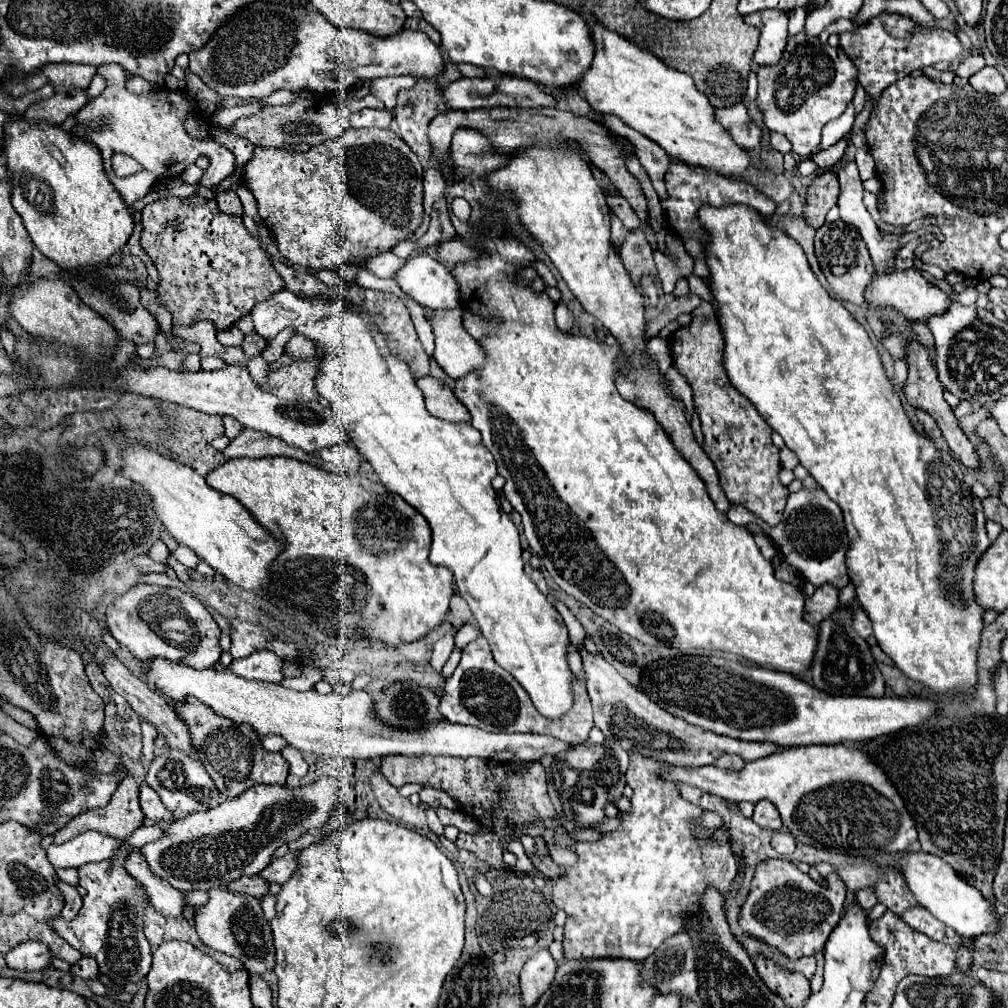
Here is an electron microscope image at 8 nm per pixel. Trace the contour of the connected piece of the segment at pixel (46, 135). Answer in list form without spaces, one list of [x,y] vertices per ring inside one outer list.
[[[9,122],[5,128],[5,156],[9,180],[13,182],[13,208],[23,218],[31,240],[45,258],[55,262],[61,270],[77,270],[107,264],[113,256],[121,254],[133,232],[133,218],[123,198],[107,180],[101,152],[93,148],[91,142],[73,136],[59,126],[45,126],[45,122],[41,128],[39,124],[33,126],[27,122]]]

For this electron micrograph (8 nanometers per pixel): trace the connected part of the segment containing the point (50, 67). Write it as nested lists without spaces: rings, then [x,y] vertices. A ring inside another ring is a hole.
[[[47,64],[43,66],[43,74],[49,78],[49,84],[55,92],[71,92],[89,88],[97,68],[85,64]]]

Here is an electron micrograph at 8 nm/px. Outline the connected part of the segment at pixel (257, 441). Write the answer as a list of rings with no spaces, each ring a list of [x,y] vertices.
[[[241,430],[241,434],[229,442],[229,446],[221,452],[227,460],[229,458],[239,458],[239,456],[247,456],[247,458],[263,458],[263,456],[291,456],[303,462],[311,462],[315,464],[313,454],[307,454],[299,448],[293,448],[289,444],[285,444],[283,440],[269,436],[265,432],[257,432],[257,430]]]

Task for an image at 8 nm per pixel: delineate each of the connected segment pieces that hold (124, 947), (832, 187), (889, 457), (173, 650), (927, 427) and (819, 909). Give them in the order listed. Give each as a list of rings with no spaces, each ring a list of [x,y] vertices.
[[[123,846],[111,860],[81,866],[79,884],[87,888],[81,912],[69,922],[63,918],[55,918],[49,922],[61,938],[65,938],[83,956],[95,958],[99,970],[119,984],[123,984],[123,980],[139,982],[151,968],[151,944],[145,940],[141,920],[141,908],[147,900],[147,894],[123,866],[129,852],[131,846]]]
[[[823,172],[819,174],[809,190],[807,190],[807,206],[803,210],[803,218],[809,226],[821,228],[825,224],[825,216],[831,206],[837,204],[839,196],[839,182],[833,172]]]
[[[729,204],[723,208],[703,206],[699,210],[701,224],[709,230],[711,244],[705,248],[707,264],[711,268],[709,284],[715,296],[715,302],[719,306],[719,326],[725,338],[725,370],[731,378],[731,384],[753,402],[757,412],[765,418],[765,422],[781,434],[785,440],[785,446],[795,452],[799,462],[809,470],[809,474],[817,480],[817,484],[827,492],[827,496],[841,506],[843,520],[849,536],[849,548],[845,554],[849,578],[857,590],[857,600],[863,606],[865,614],[869,616],[873,624],[873,634],[877,638],[877,644],[881,650],[895,662],[895,666],[909,678],[923,682],[925,686],[945,692],[973,692],[977,686],[977,648],[979,648],[979,636],[983,630],[983,614],[985,608],[979,608],[975,602],[973,592],[973,576],[975,576],[975,564],[983,556],[983,552],[993,544],[985,530],[985,514],[981,508],[981,498],[977,498],[969,484],[965,484],[963,470],[955,458],[951,458],[951,452],[939,450],[927,436],[919,434],[905,408],[901,406],[901,398],[895,390],[895,384],[887,378],[885,368],[881,364],[881,358],[877,354],[877,348],[869,340],[865,328],[849,314],[849,310],[835,298],[829,296],[829,292],[821,286],[817,276],[807,264],[805,252],[801,246],[789,238],[785,232],[767,226],[765,218],[761,218],[753,208],[743,204]]]
[[[137,584],[107,608],[105,618],[113,638],[137,660],[151,660],[161,656],[203,670],[211,668],[221,658],[217,622],[197,598],[185,594],[179,588]]]
[[[917,410],[917,418],[919,418],[919,422],[921,422],[921,426],[923,426],[923,430],[925,430],[927,436],[931,436],[933,440],[941,438],[941,430],[939,430],[937,422],[929,414],[925,414],[923,410]]]
[[[785,858],[763,860],[755,870],[751,892],[747,902],[743,904],[739,924],[745,932],[779,948],[791,960],[811,956],[815,952],[823,952],[831,930],[841,920],[845,892],[847,888],[835,872],[829,874],[827,884],[821,886]]]

